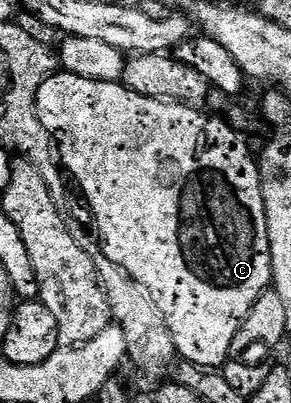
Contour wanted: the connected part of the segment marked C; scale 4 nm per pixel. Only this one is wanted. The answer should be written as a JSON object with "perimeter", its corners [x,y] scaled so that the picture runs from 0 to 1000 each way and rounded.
{"perimeter":[[[186,179],[127,231],[134,298],[148,318],[162,318],[162,328],[179,333],[220,419],[244,442],[251,429],[247,449],[254,454],[265,449],[278,459],[278,471],[306,499],[306,521],[333,548],[326,578],[368,645],[395,645],[395,655],[436,665],[436,675],[450,675],[450,685],[464,685],[478,705],[498,707],[519,722],[519,734],[588,824],[608,878],[632,896],[694,913],[759,913],[790,896],[794,844],[808,844],[808,824],[821,824],[876,744],[890,744],[900,725],[928,717],[938,695],[938,638],[918,586],[918,526],[904,506],[897,417],[887,395],[856,375],[825,320],[804,318],[770,290],[729,293],[704,280],[718,278],[674,263],[636,263],[622,253],[560,253],[546,243],[491,238],[478,228],[440,223],[416,203],[299,199],[285,189],[258,189],[234,179]]]}

